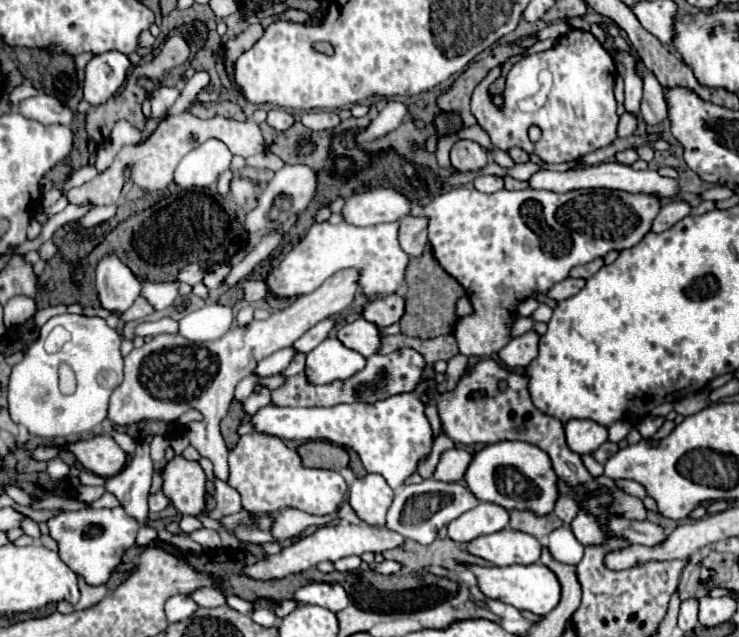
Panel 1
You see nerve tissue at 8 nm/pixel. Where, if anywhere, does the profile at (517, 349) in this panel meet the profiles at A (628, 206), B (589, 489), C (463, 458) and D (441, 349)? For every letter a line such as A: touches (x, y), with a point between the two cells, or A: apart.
A: touches (503, 346)
B: touches (504, 364)
C: apart
D: apart

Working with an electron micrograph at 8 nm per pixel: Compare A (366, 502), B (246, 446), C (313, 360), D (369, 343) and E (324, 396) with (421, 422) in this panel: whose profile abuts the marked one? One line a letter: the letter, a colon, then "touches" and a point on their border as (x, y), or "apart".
A: touches (384, 478)
B: touches (269, 433)
C: apart
D: apart
E: touches (343, 402)

